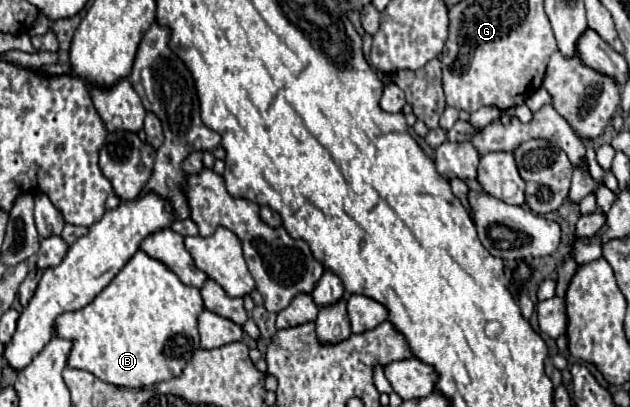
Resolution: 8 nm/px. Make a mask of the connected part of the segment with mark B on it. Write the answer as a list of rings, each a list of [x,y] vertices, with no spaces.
[[[137,251],[117,273],[117,277],[87,307],[57,317],[55,335],[73,341],[67,361],[69,367],[89,371],[101,381],[117,387],[141,389],[169,381],[183,373],[193,351],[199,347],[197,317],[203,309],[203,299],[197,287],[185,285],[161,261],[151,259],[143,251]]]

